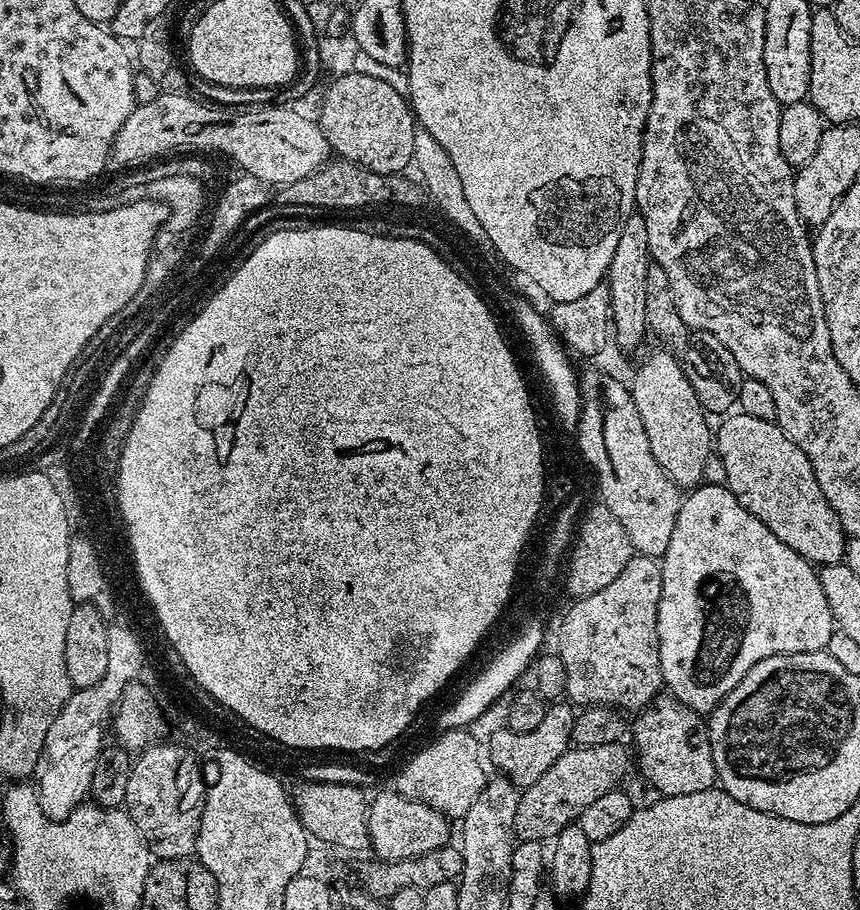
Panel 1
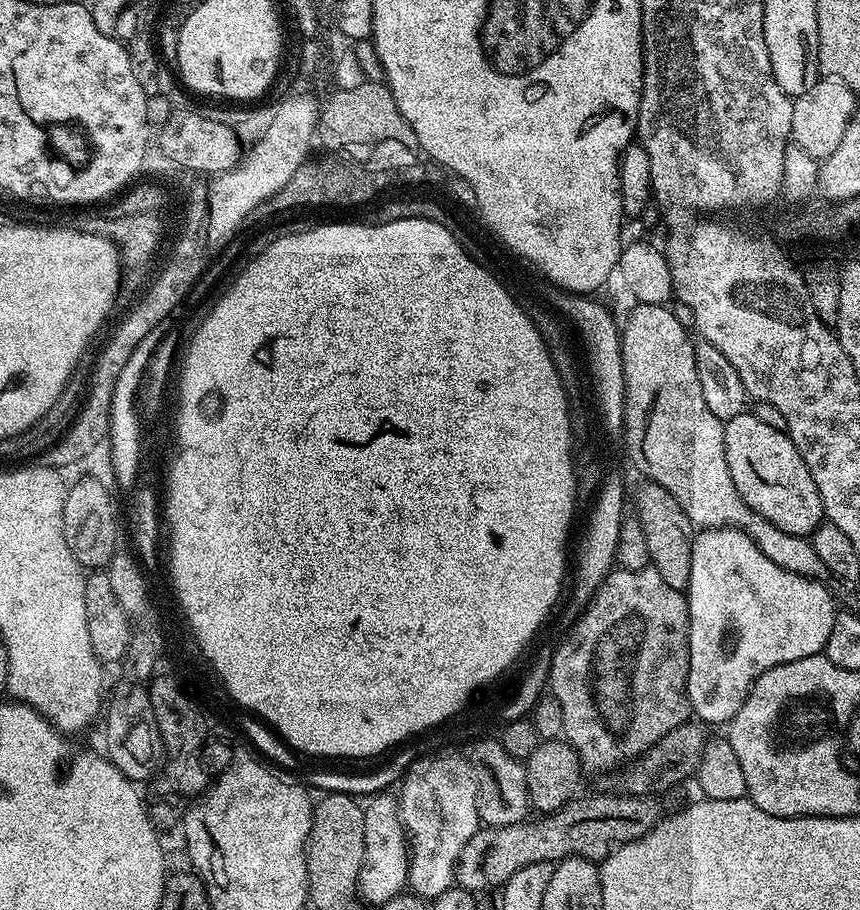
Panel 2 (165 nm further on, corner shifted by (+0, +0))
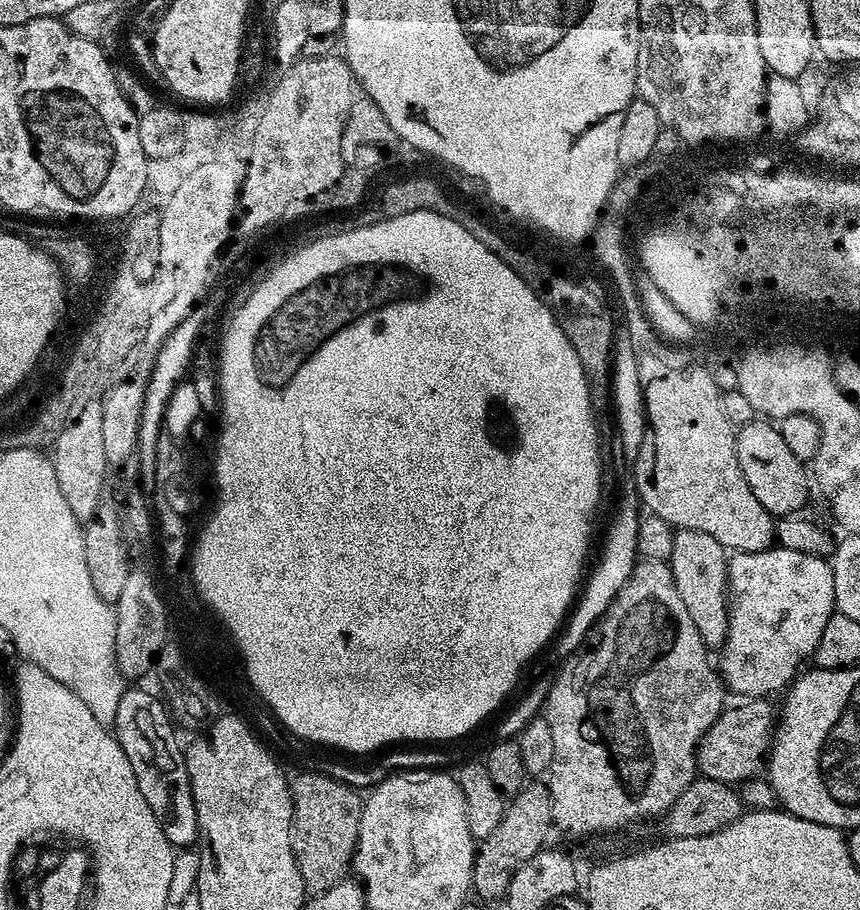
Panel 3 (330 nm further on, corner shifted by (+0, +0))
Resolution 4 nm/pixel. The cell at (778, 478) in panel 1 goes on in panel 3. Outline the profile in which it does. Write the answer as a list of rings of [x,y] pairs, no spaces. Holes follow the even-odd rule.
[[[753,418],[751,422],[743,425],[736,432],[736,453],[738,454],[738,466],[742,466],[742,474],[746,478],[746,482],[750,486],[750,490],[754,494],[754,498],[758,498],[758,502],[762,502],[762,506],[767,512],[772,513],[773,517],[779,518],[782,516],[791,516],[793,514],[799,513],[801,511],[800,507],[808,500],[808,480],[810,484],[810,476],[804,473],[805,465],[798,458],[794,458],[794,454],[790,454],[790,446],[786,446],[786,441],[782,439],[782,434],[780,433],[779,427],[775,423],[769,422],[764,418]]]

